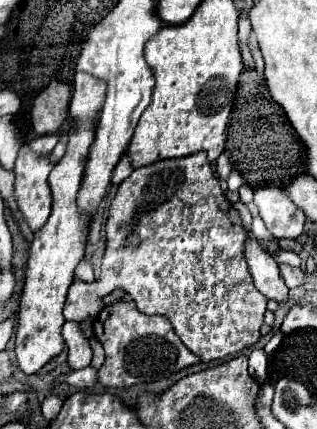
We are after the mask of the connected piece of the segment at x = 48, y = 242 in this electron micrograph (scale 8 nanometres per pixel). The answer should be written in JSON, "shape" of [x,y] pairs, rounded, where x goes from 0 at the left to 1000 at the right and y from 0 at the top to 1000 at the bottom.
{"shape":[[[246,168],[233,182],[233,210],[221,233],[221,270],[240,284],[240,298],[221,308],[221,331],[208,359],[189,368],[189,378],[170,387],[170,396],[151,410],[158,438],[164,438],[164,499],[151,517],[107,545],[107,564],[95,573],[95,606],[82,625],[82,657],[57,727],[57,774],[50,774],[50,839],[57,858],[76,872],[120,872],[139,848],[151,848],[170,830],[183,830],[202,816],[202,788],[196,788],[196,713],[208,704],[208,685],[221,662],[233,657],[233,625],[265,597],[265,564],[271,564],[271,531],[278,517],[252,499],[240,476],[240,452],[252,443],[278,350],[297,326],[297,289],[309,280],[309,266],[328,247],[334,224],[334,191],[322,196],[315,182]]]}

